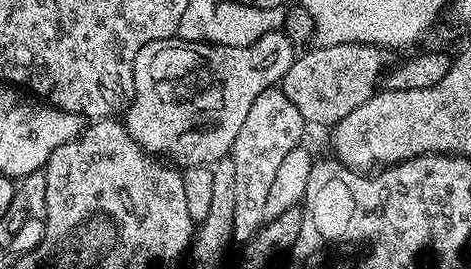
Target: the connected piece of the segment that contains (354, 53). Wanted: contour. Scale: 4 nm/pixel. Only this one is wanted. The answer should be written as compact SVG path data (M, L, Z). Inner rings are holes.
M319 45L308 53L300 52L295 62L285 71L281 88L285 99L297 107L304 122L311 125L333 127L349 111L357 111L380 88L381 78L389 68L388 50L380 45Z

